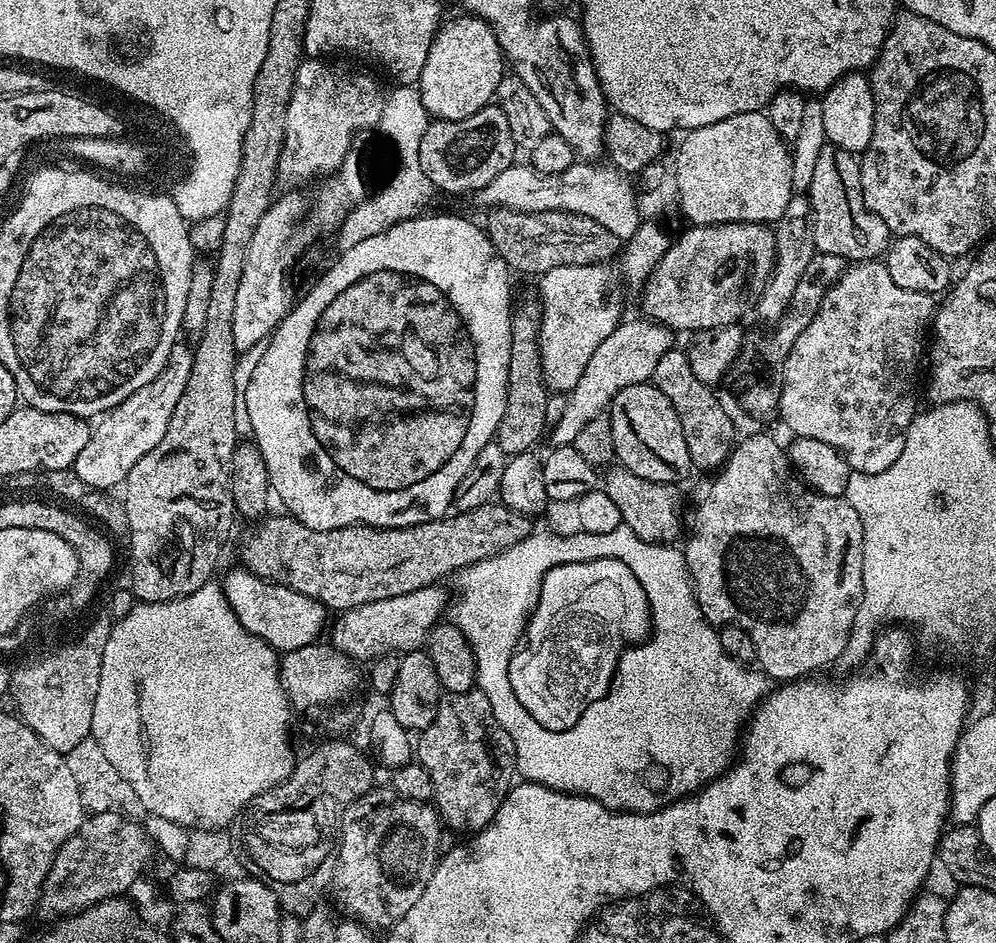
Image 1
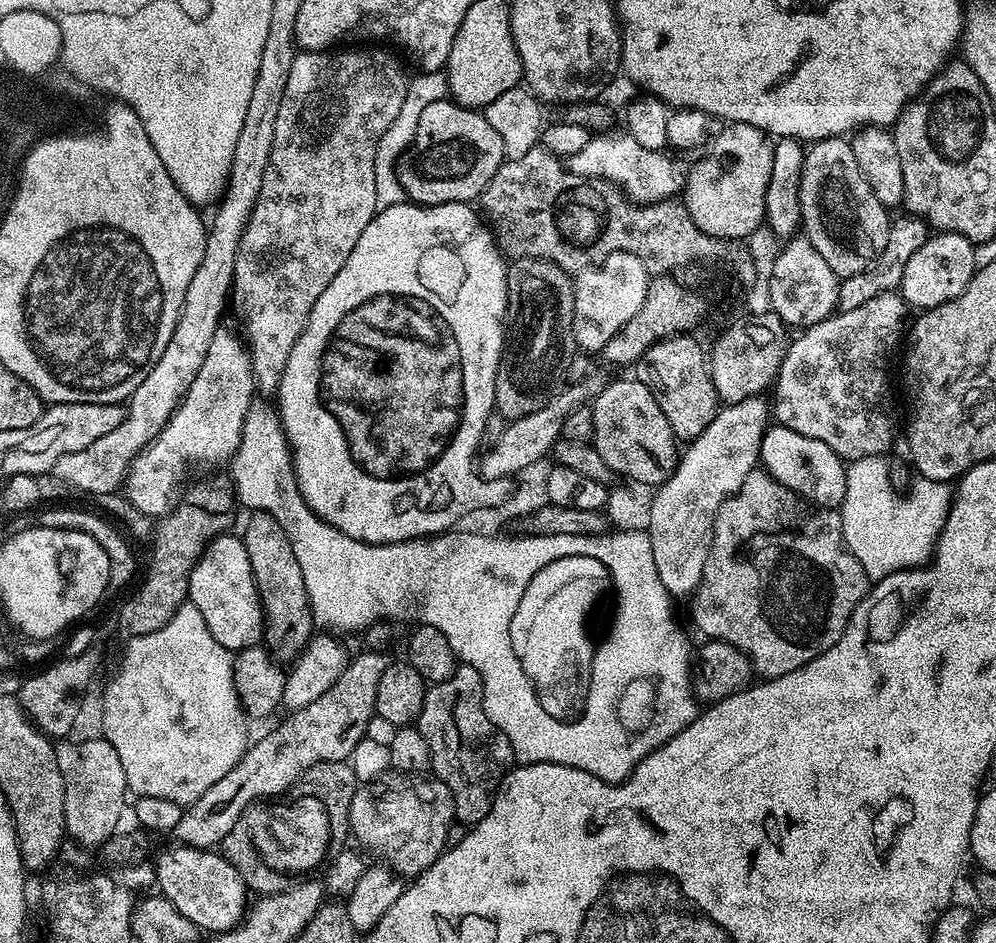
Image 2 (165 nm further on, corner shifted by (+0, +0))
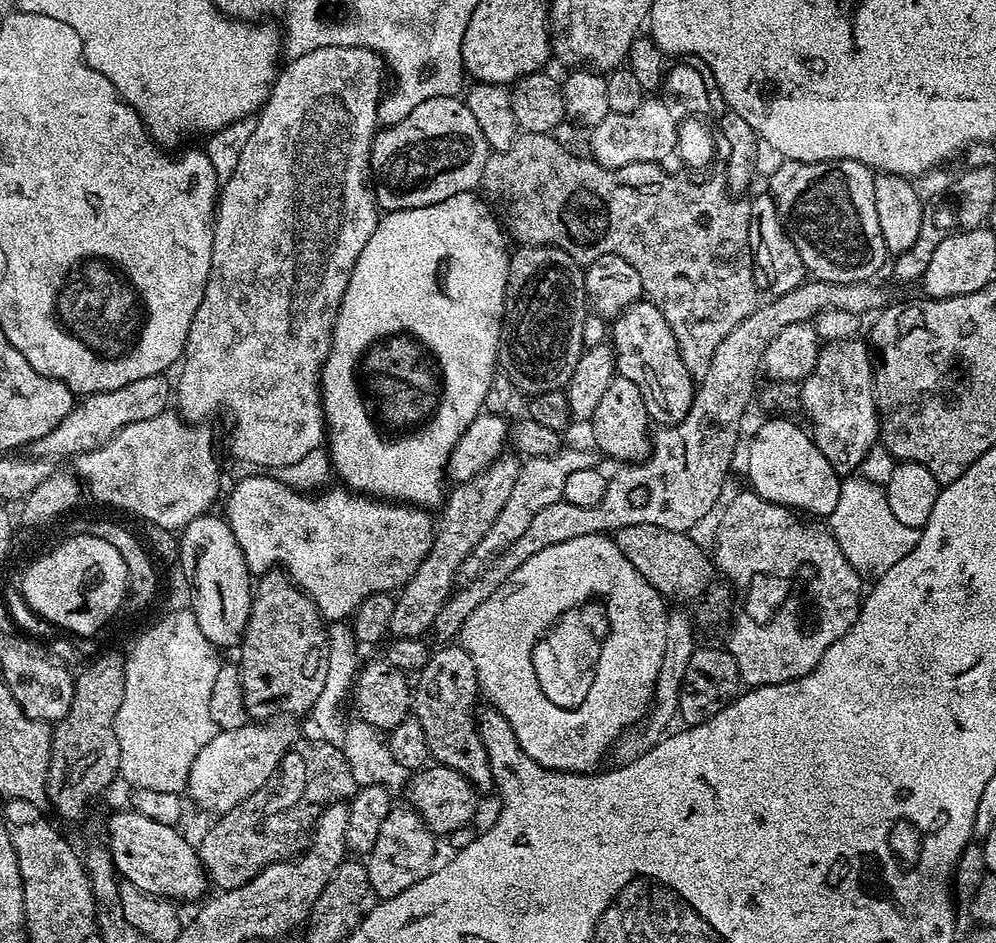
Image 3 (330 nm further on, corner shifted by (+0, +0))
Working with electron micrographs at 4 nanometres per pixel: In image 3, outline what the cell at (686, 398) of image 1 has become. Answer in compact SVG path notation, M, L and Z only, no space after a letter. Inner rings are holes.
M647 298L636 300L625 312L611 321L610 343L616 354L616 371L619 375L630 378L630 382L640 388L642 402L646 402L649 421L656 426L682 422L692 405L694 381L686 370L686 362L682 362L682 354L678 350L674 330L670 330L670 322L662 318L662 310L658 310L658 306L654 306Z

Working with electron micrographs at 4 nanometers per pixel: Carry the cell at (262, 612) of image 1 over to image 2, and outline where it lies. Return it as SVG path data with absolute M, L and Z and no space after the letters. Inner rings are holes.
M225 534L215 536L208 543L208 549L201 554L194 570L190 574L188 583L188 600L198 606L198 614L202 614L206 626L210 626L210 634L214 642L218 642L223 648L235 654L243 648L255 648L264 640L264 608L260 604L260 595L256 589L256 583L252 577L250 566L250 554L246 554L246 546L239 535Z

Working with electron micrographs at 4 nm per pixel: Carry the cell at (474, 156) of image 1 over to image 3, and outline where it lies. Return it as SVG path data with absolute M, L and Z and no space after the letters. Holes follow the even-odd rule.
M455 96L426 98L426 102L406 114L402 122L381 127L376 133L368 159L376 203L385 213L401 212L407 208L425 208L446 198L454 198L454 194L479 189L489 155L486 138L482 138L482 130L463 99Z

